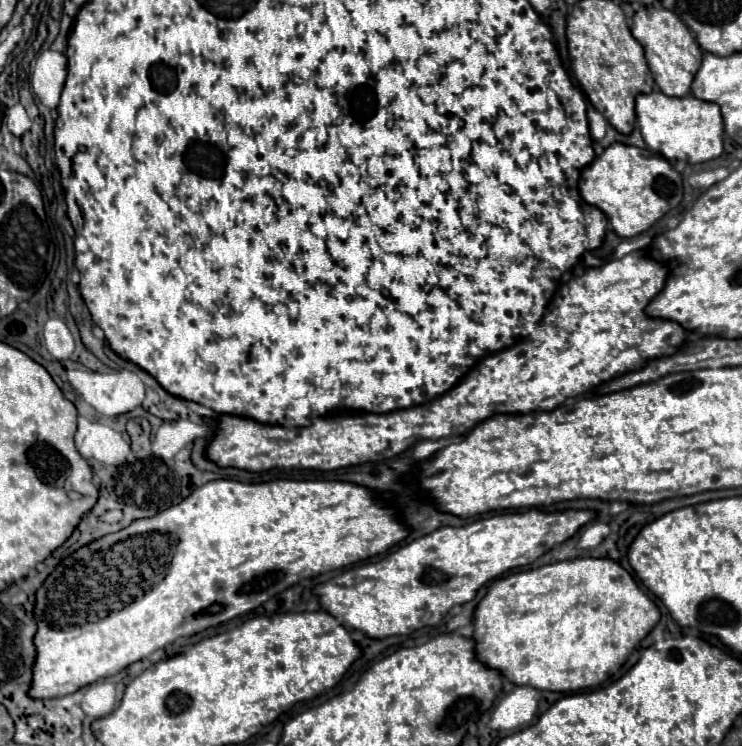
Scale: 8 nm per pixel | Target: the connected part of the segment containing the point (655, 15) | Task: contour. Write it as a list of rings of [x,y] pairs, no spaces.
[[[642,6],[632,20],[632,36],[642,44],[646,52],[646,60],[658,88],[668,96],[686,96],[702,62],[702,50],[690,28],[672,10]]]

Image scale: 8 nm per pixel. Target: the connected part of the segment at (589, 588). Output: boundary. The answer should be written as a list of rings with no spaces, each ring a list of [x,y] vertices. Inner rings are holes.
[[[576,558],[576,560],[566,560],[566,562],[556,562],[556,564],[548,564],[542,568],[526,570],[526,572],[508,574],[504,578],[494,580],[490,584],[486,596],[474,608],[472,640],[476,644],[476,660],[480,660],[488,668],[498,670],[506,680],[510,680],[516,686],[530,686],[536,690],[550,690],[550,692],[578,692],[584,688],[598,686],[598,684],[606,682],[612,674],[616,674],[620,670],[620,666],[626,662],[628,654],[656,626],[658,620],[660,620],[660,612],[654,606],[654,602],[636,586],[632,576],[618,562],[614,562],[610,558]]]

